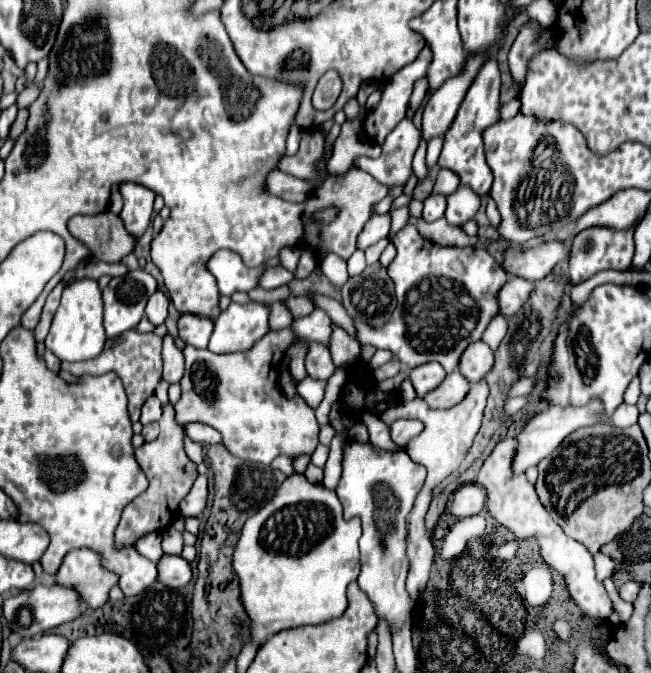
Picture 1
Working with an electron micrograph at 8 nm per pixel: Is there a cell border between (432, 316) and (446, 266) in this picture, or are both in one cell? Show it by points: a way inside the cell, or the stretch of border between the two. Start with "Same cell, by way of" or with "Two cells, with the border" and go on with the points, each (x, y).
Same cell, by way of (433, 280)

